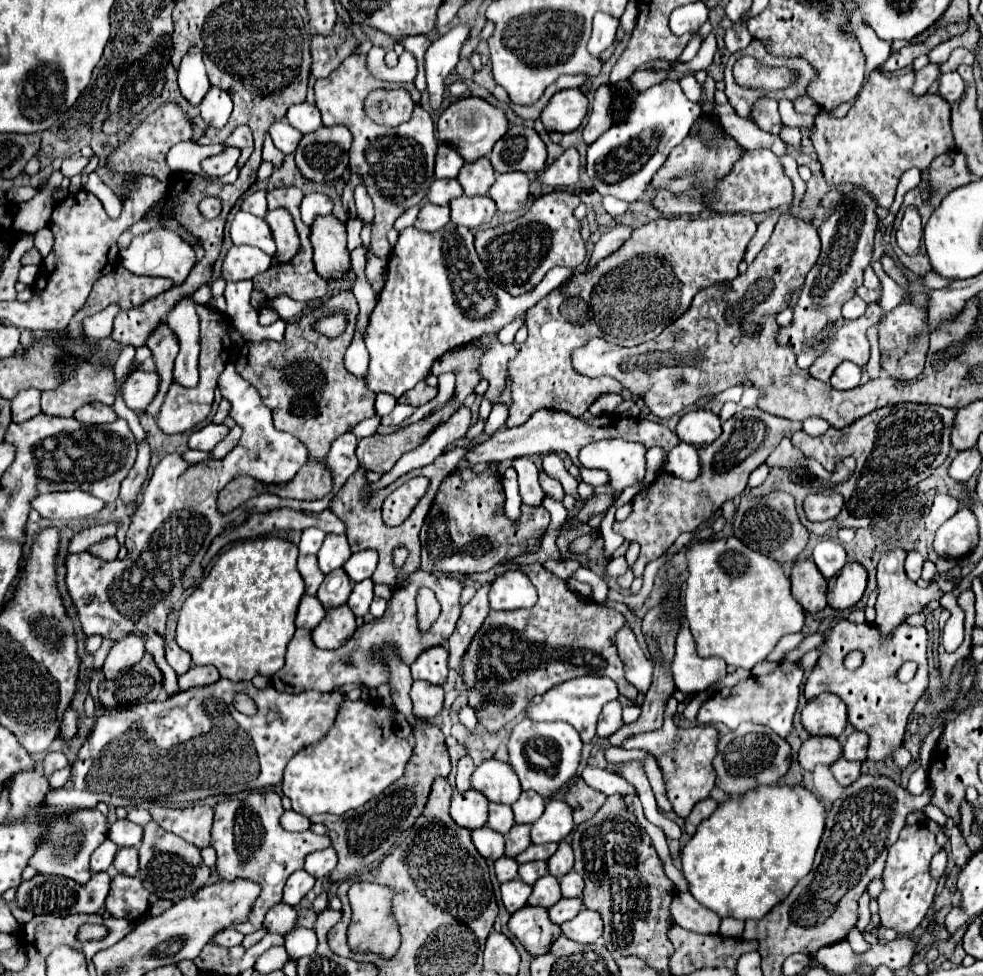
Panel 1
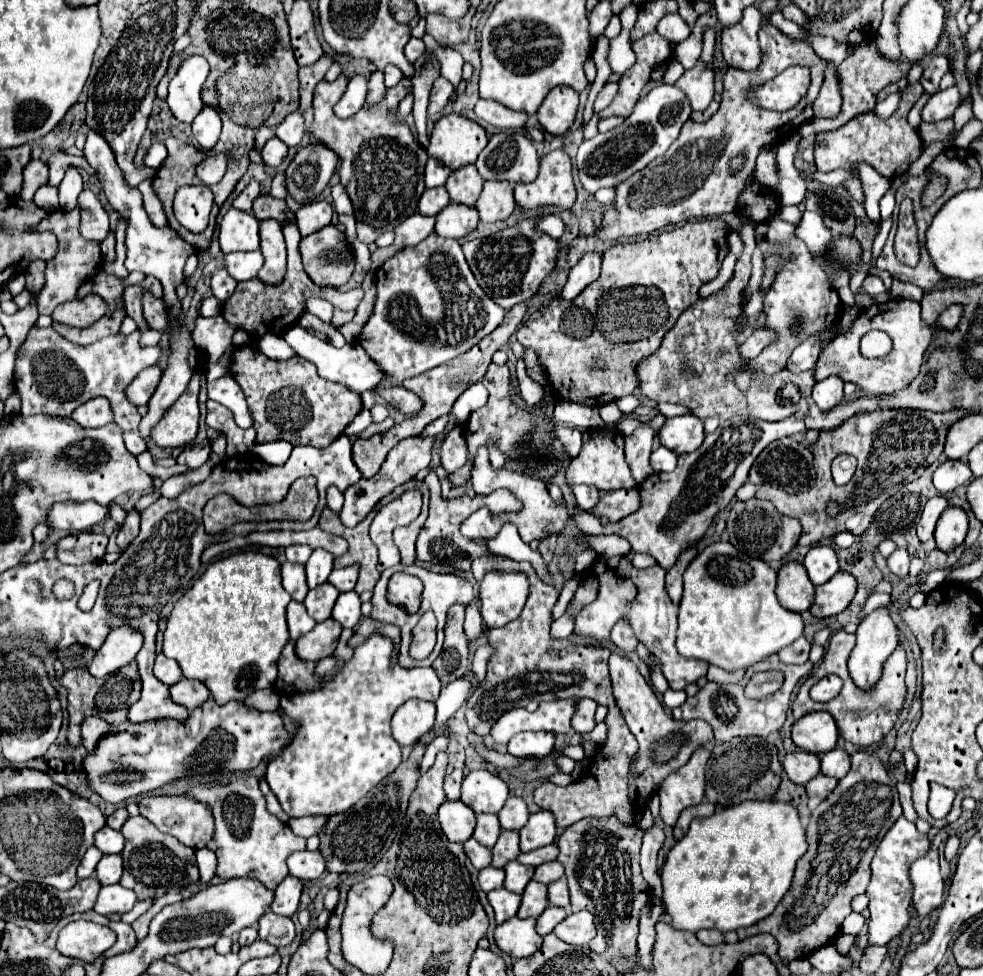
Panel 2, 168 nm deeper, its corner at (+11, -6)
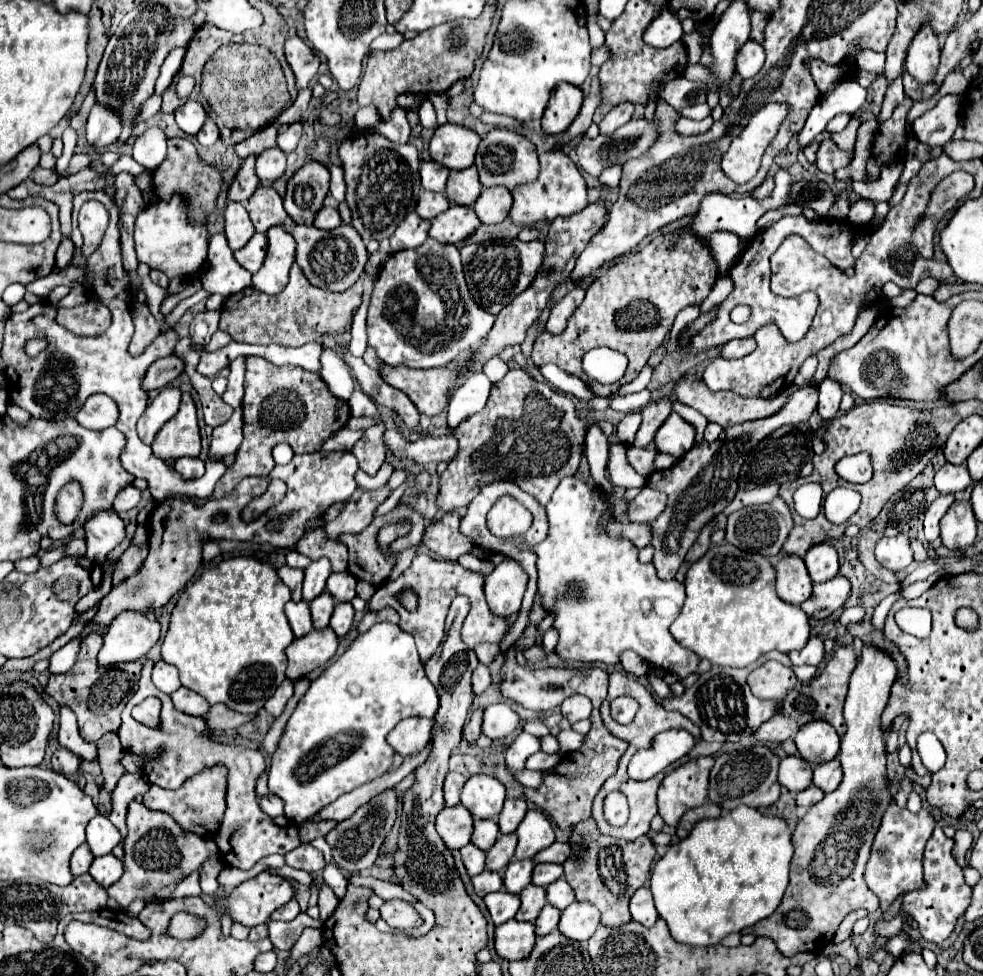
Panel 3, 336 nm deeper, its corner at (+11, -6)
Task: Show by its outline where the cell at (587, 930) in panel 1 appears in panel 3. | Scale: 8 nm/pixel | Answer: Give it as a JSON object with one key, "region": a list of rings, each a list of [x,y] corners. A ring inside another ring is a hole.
{"region":[[[573,902],[561,912],[559,930],[571,940],[589,940],[601,924],[599,910],[589,902]]]}

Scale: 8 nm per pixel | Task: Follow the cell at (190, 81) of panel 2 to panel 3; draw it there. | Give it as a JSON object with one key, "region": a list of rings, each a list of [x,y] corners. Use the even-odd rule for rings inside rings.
{"region":[[[187,100],[183,106],[177,108],[175,112],[175,120],[179,124],[179,128],[189,134],[189,136],[197,136],[197,132],[203,128],[205,120],[207,120],[207,112],[205,108],[195,102],[195,100]]]}

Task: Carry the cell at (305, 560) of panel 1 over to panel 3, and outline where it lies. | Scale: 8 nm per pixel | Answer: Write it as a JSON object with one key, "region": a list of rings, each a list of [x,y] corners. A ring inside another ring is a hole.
{"region":[[[281,566],[277,570],[281,580],[291,588],[291,600],[299,602],[301,600],[301,584],[303,584],[303,570],[291,568],[291,566]]]}

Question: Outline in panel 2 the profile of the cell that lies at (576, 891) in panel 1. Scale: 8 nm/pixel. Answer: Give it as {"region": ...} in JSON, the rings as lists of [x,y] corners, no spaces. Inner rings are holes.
{"region":[[[565,878],[549,884],[549,904],[569,908],[569,888],[567,888]]]}

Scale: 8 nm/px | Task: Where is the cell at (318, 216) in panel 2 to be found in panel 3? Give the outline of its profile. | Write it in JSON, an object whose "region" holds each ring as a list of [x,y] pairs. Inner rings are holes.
{"region":[[[325,206],[325,208],[321,208],[321,210],[317,212],[317,216],[315,216],[315,226],[317,226],[317,228],[323,228],[323,230],[333,230],[333,228],[341,226],[341,216],[339,216],[339,212],[337,212],[335,208]]]}

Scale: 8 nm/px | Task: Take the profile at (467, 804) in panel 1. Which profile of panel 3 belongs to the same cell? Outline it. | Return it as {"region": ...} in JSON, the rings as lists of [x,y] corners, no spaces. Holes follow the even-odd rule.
{"region":[[[461,804],[451,806],[451,808],[443,808],[437,814],[435,828],[437,828],[439,836],[443,838],[443,842],[449,850],[459,850],[465,844],[469,844],[469,840],[471,840],[473,816]]]}

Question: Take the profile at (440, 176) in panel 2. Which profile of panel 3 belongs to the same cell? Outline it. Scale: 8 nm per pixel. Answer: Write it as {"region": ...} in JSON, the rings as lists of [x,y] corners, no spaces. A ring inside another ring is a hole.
{"region":[[[431,160],[431,162],[423,162],[421,164],[419,174],[421,174],[421,186],[425,190],[445,192],[445,182],[447,182],[447,176],[449,176],[447,168],[443,168],[441,164]]]}

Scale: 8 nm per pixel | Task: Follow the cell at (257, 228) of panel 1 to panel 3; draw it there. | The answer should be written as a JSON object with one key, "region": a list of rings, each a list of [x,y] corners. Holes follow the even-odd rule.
{"region":[[[229,202],[225,208],[225,236],[231,250],[239,250],[255,234],[249,212],[241,202]]]}

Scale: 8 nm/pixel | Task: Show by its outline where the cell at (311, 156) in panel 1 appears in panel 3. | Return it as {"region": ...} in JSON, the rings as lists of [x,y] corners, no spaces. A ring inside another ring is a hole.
{"region":[[[305,164],[287,182],[285,210],[297,224],[313,226],[327,192],[329,170],[323,164]]]}

